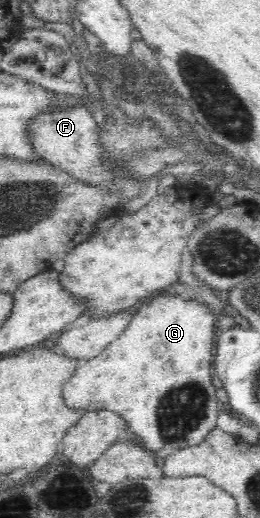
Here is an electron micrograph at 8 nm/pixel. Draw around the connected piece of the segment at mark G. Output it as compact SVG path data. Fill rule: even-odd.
M169 289L152 295L151 302L145 300L135 307L135 316L115 342L103 348L98 356L79 361L75 374L63 387L66 404L84 411L106 408L118 412L127 422L130 433L148 450L159 451L169 444L175 451L201 444L217 426L216 416L220 411L216 387L212 385L212 346L219 333L215 326L219 315L204 304L202 298L200 301L184 299Z

